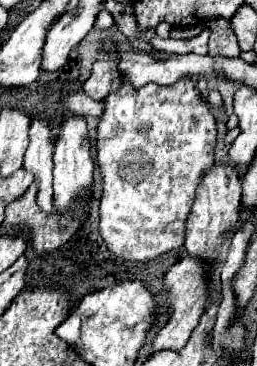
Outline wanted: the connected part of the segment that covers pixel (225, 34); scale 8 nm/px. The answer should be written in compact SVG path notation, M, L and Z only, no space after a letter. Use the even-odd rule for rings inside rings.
M213 19L209 21L212 29L209 38L209 55L223 55L223 57L237 57L241 49L237 47L237 39L233 37L233 31L229 27L229 21L225 19Z

